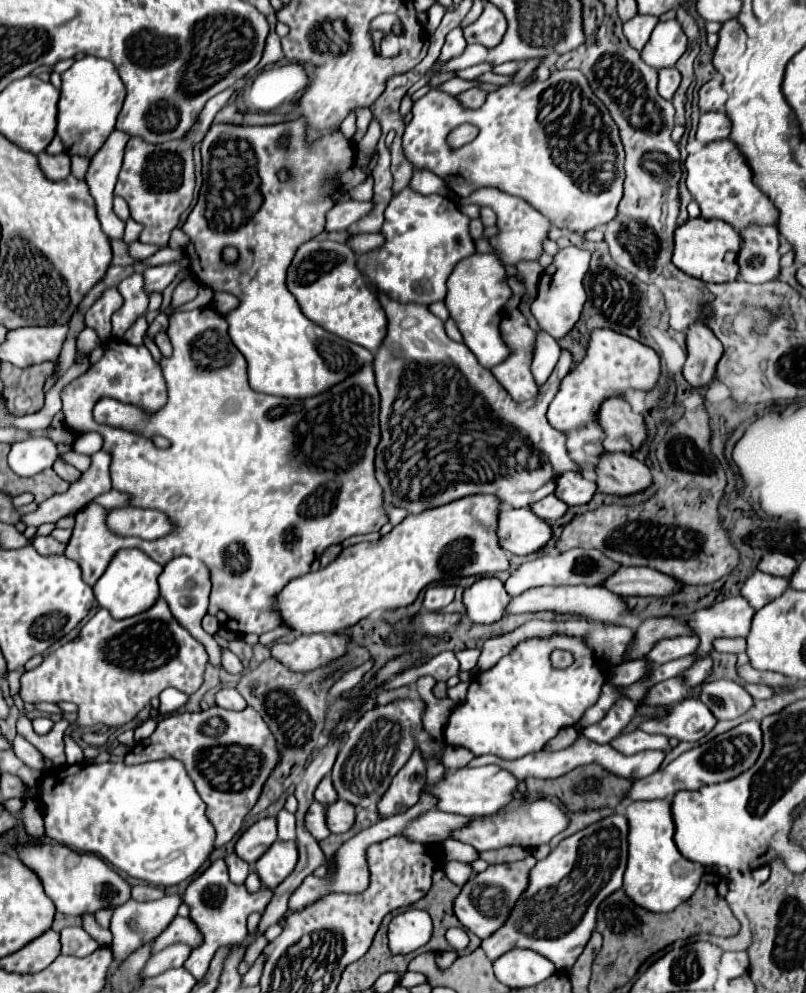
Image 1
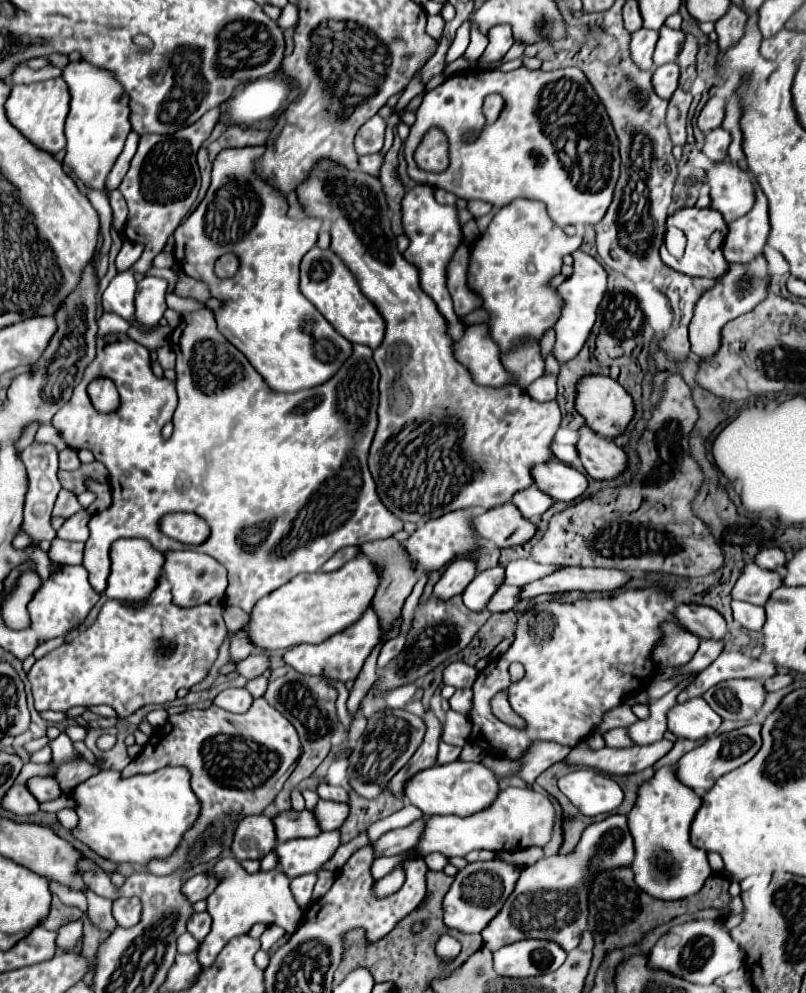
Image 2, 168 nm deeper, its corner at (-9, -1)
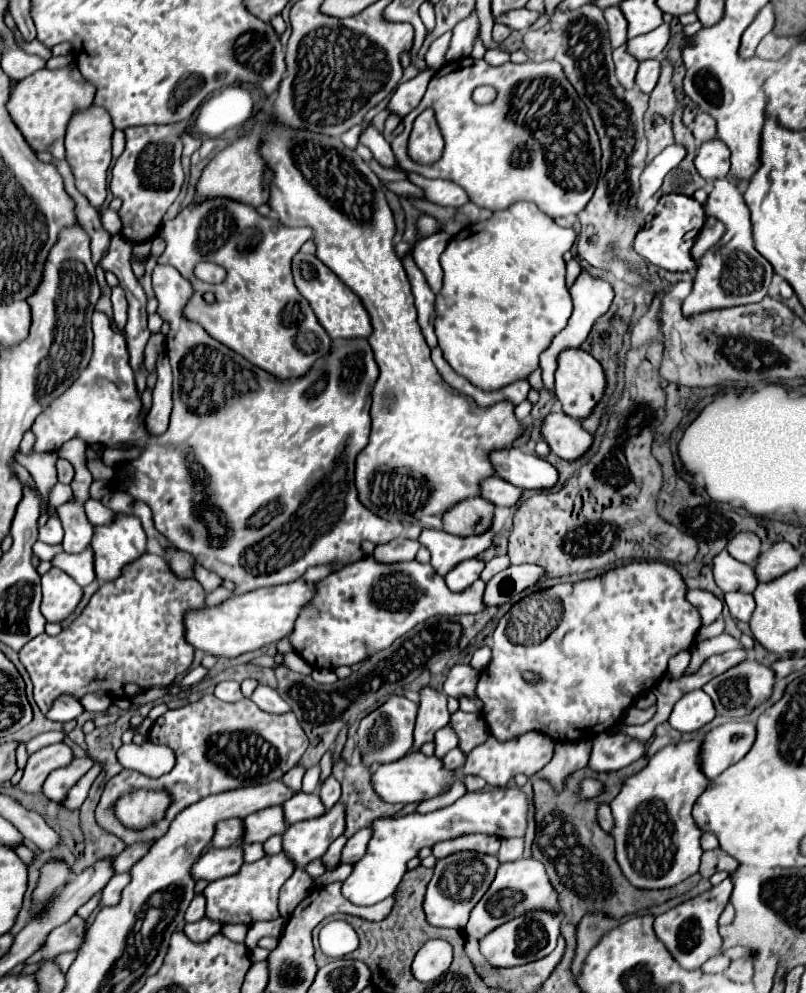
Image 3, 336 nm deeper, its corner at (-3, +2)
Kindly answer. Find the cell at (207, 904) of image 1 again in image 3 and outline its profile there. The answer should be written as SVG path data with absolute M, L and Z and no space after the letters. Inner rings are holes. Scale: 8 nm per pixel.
M281 852L277 856L265 856L253 864L243 864L241 870L233 876L221 878L211 882L205 888L205 900L207 900L207 912L205 916L209 920L217 920L223 926L225 924L255 924L259 920L275 920L279 918L279 890L287 882L287 878L293 874L295 866L293 862Z

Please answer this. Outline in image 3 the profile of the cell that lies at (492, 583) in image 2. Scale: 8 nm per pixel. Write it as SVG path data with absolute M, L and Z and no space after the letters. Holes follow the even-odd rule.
M471 558L471 560L463 560L461 564L457 564L447 576L445 582L449 586L451 592L461 592L463 588L469 588L475 580L479 580L479 574L483 572L485 562Z

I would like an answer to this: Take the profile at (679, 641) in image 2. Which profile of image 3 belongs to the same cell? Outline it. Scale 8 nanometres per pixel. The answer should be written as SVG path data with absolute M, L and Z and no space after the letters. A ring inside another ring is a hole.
M681 650L681 652L677 652L677 656L673 656L669 660L669 672L673 674L673 678L679 678L683 674L683 670L689 664L689 660L691 660L691 652L689 650Z

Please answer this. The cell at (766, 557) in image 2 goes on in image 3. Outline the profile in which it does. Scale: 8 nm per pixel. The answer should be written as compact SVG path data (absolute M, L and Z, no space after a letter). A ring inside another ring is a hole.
M743 532L743 534L737 534L729 544L727 544L727 552L737 558L739 562L745 562L745 564L755 564L757 562L757 556L761 554L761 540L751 534L751 532Z

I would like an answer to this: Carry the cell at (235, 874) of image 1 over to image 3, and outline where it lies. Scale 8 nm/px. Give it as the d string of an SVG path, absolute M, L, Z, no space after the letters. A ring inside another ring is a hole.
M245 844L243 846L243 858L245 858L245 862L257 862L263 856L265 856L263 844Z

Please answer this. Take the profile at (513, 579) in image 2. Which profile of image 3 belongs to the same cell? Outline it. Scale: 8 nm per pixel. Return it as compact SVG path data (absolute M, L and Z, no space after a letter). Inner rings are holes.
M497 556L497 558L493 558L493 560L489 560L487 564L485 564L485 570L481 572L481 580L491 580L497 572L501 572L501 570L505 570L505 568L509 568L509 558L507 556Z

